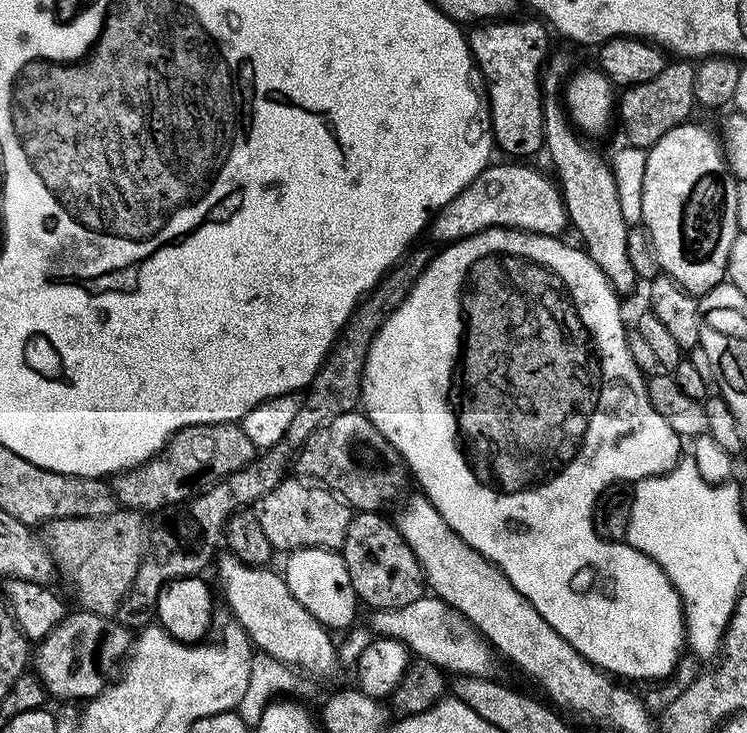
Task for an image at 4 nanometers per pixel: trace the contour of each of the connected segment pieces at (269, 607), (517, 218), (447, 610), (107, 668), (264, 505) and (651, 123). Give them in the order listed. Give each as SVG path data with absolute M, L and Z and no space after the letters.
M224 552L222 554L216 560L222 592L234 612L235 621L243 627L249 640L259 651L268 653L277 660L299 668L301 671L306 670L318 678L326 678L339 669L337 645L334 640L331 640L331 633L294 598L294 594L290 593L290 588L286 586L284 577L279 571L274 572L268 566L250 567L232 553Z
M504 162L483 168L464 189L430 221L430 233L437 245L447 246L465 240L487 228L510 228L518 232L534 232L538 236L563 237L564 227L569 227L568 212L564 209L564 198L553 179L543 176L528 162Z
M425 594L402 607L375 609L368 625L377 637L396 639L421 660L434 662L443 671L453 675L491 677L494 657L487 641L475 631L459 630L451 608L444 600Z
M77 609L69 611L38 645L32 668L46 692L62 702L86 702L104 691L131 649L133 635L113 617Z
M290 476L252 505L253 512L275 551L289 552L296 548L328 548L332 551L343 549L354 515L353 509L329 489L322 486L312 487L316 488L308 488L304 483L294 479L294 476Z
M680 58L675 61L665 63L661 72L655 78L650 78L650 82L638 82L630 87L623 89L618 96L618 124L624 127L624 136L629 145L634 148L650 149L667 132L674 130L674 126L685 123L689 119L688 116L692 112L692 108L697 107L696 99L694 98L694 67L687 59Z

